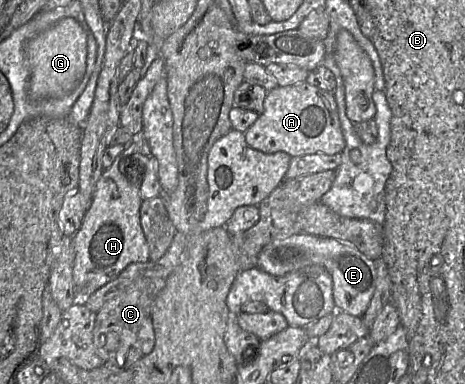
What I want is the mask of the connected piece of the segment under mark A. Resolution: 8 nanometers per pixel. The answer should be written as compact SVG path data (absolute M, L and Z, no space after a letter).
M306 81L293 86L277 85L268 91L263 112L259 114L256 122L244 132L244 135L247 144L252 149L268 154L285 152L292 158L310 154L341 154L345 148L345 139L333 93L321 90Z

